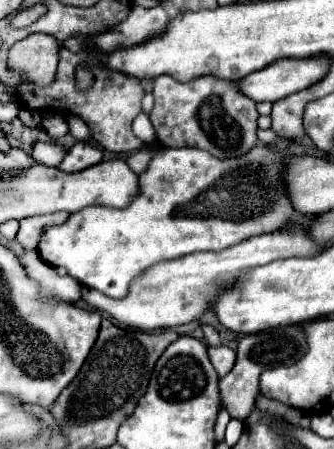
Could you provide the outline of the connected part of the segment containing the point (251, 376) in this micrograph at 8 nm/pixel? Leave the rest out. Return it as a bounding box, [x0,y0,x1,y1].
[219,325,307,421]

